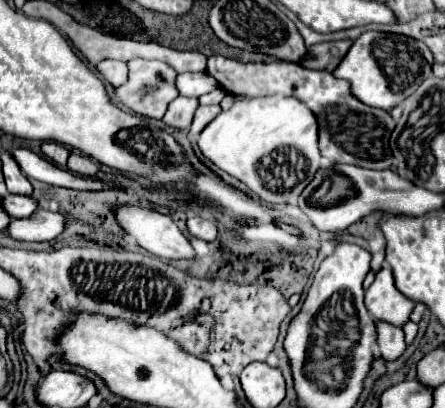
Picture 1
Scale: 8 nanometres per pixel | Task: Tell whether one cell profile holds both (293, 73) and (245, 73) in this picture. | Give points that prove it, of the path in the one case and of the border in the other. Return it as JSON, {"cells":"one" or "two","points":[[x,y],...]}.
{"cells":"one","points":[[269,74]]}

